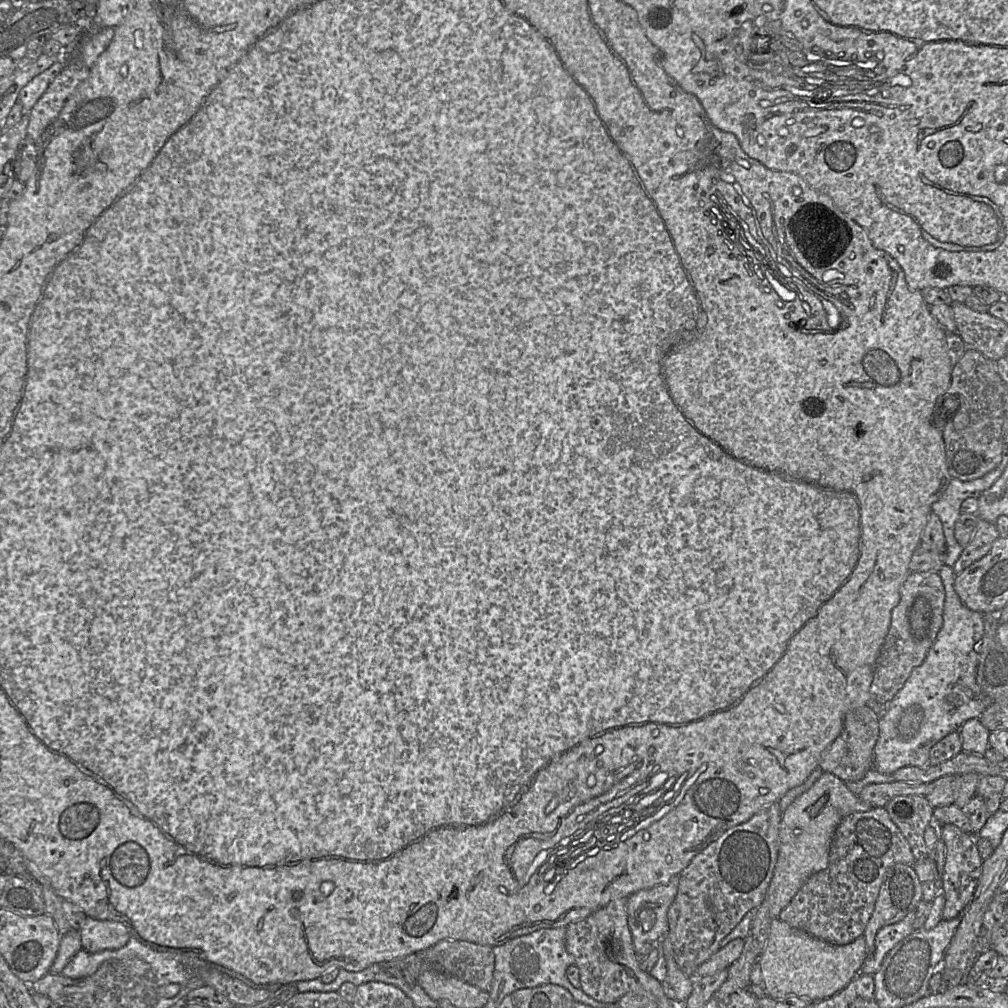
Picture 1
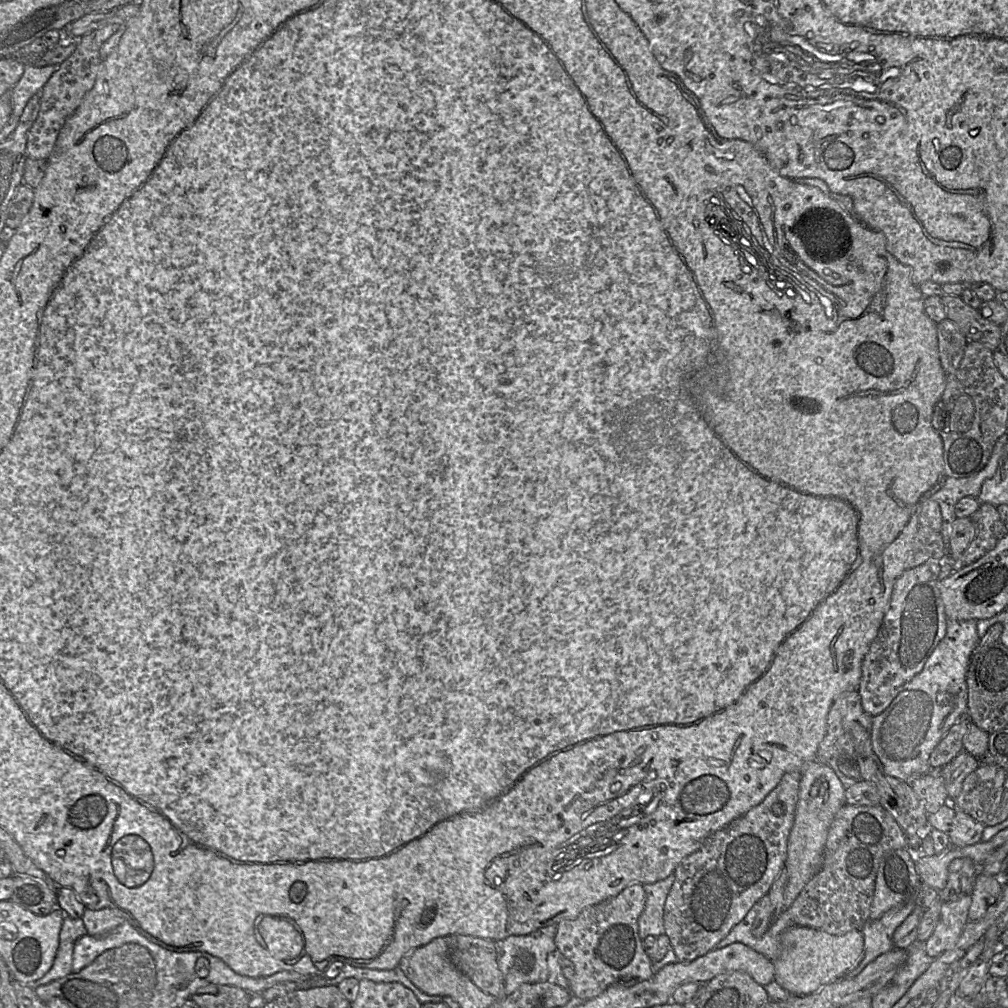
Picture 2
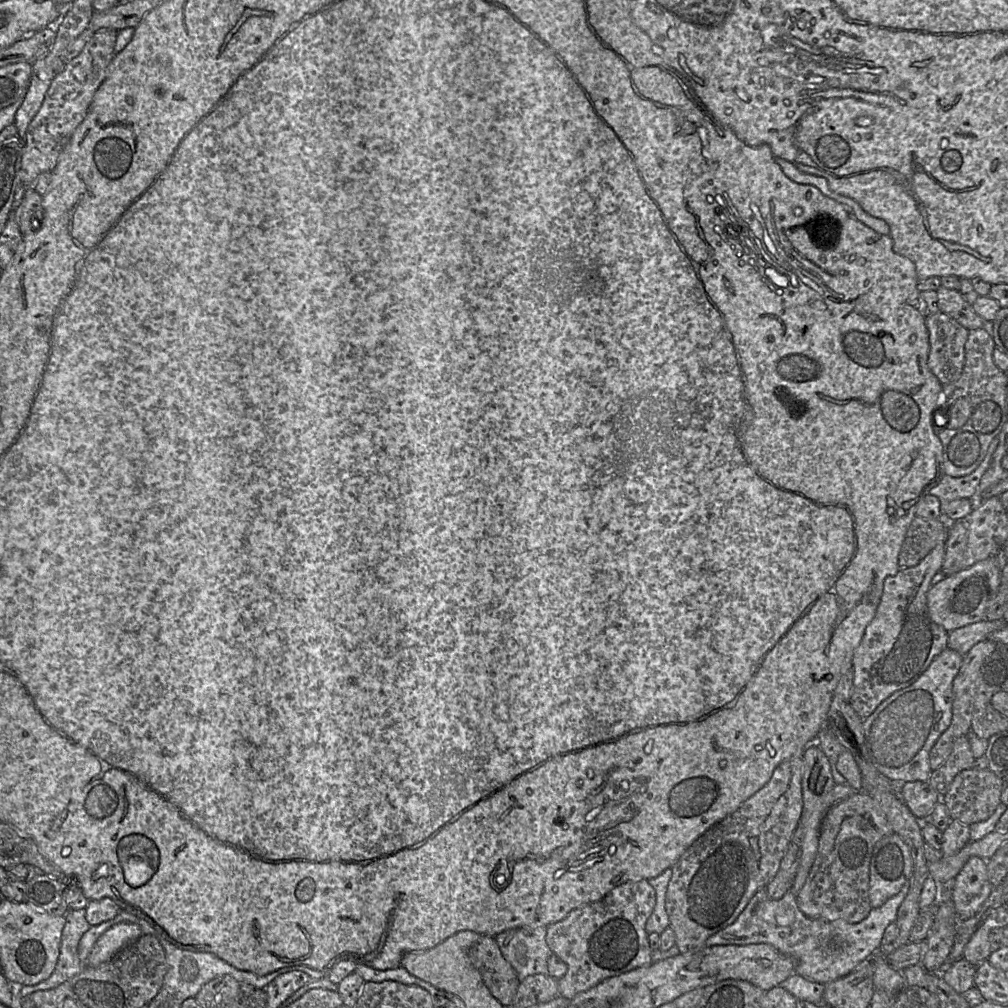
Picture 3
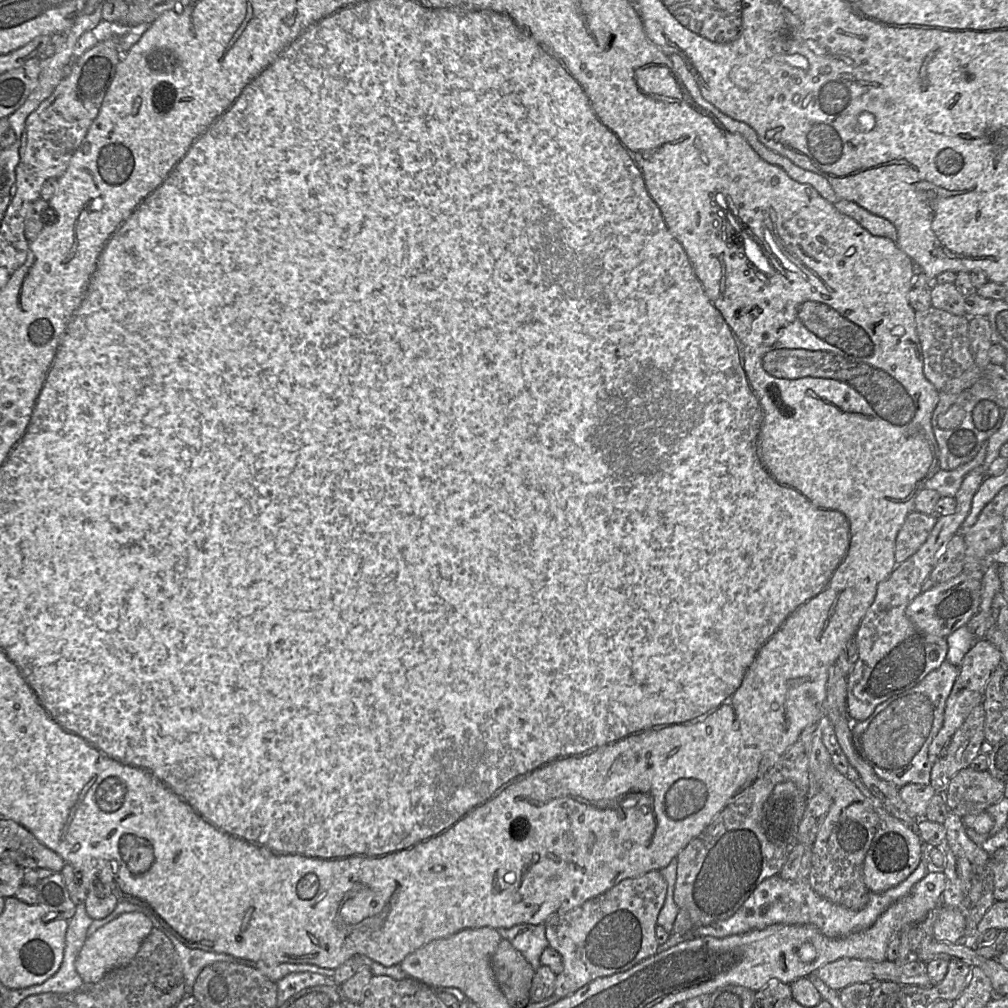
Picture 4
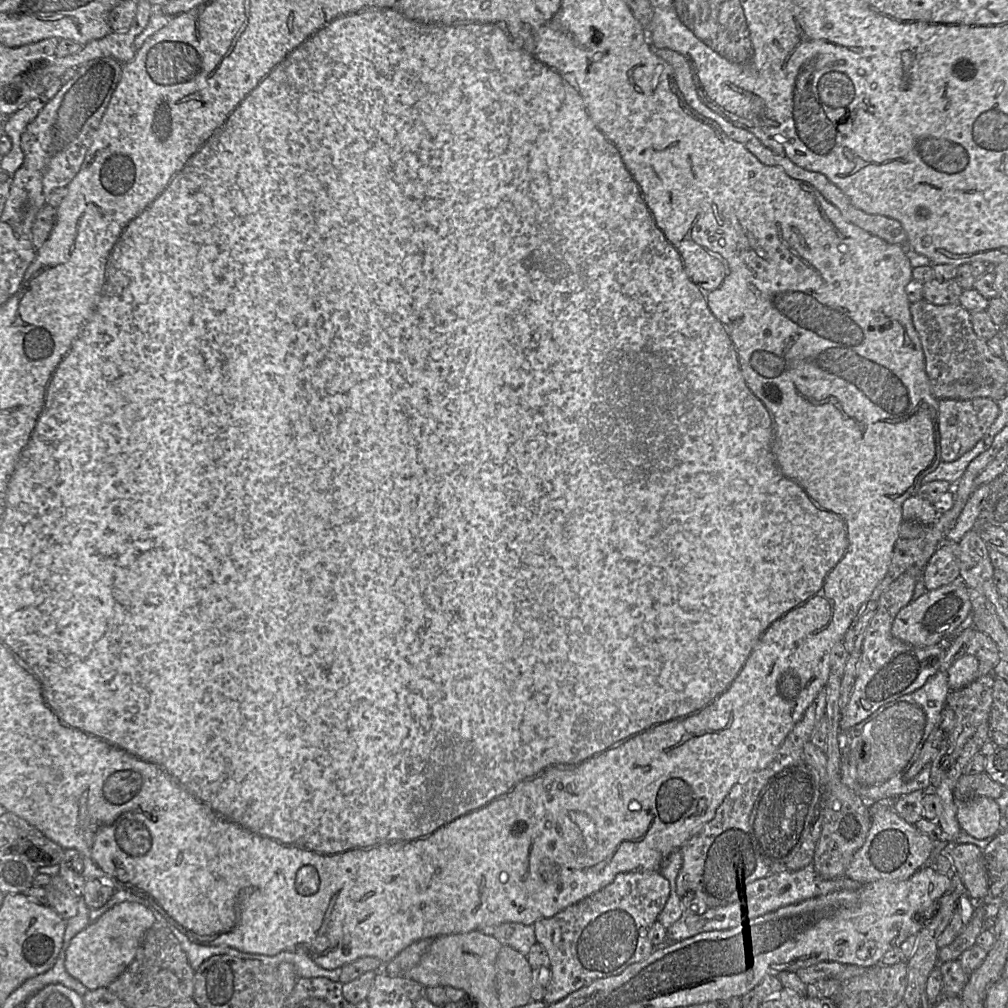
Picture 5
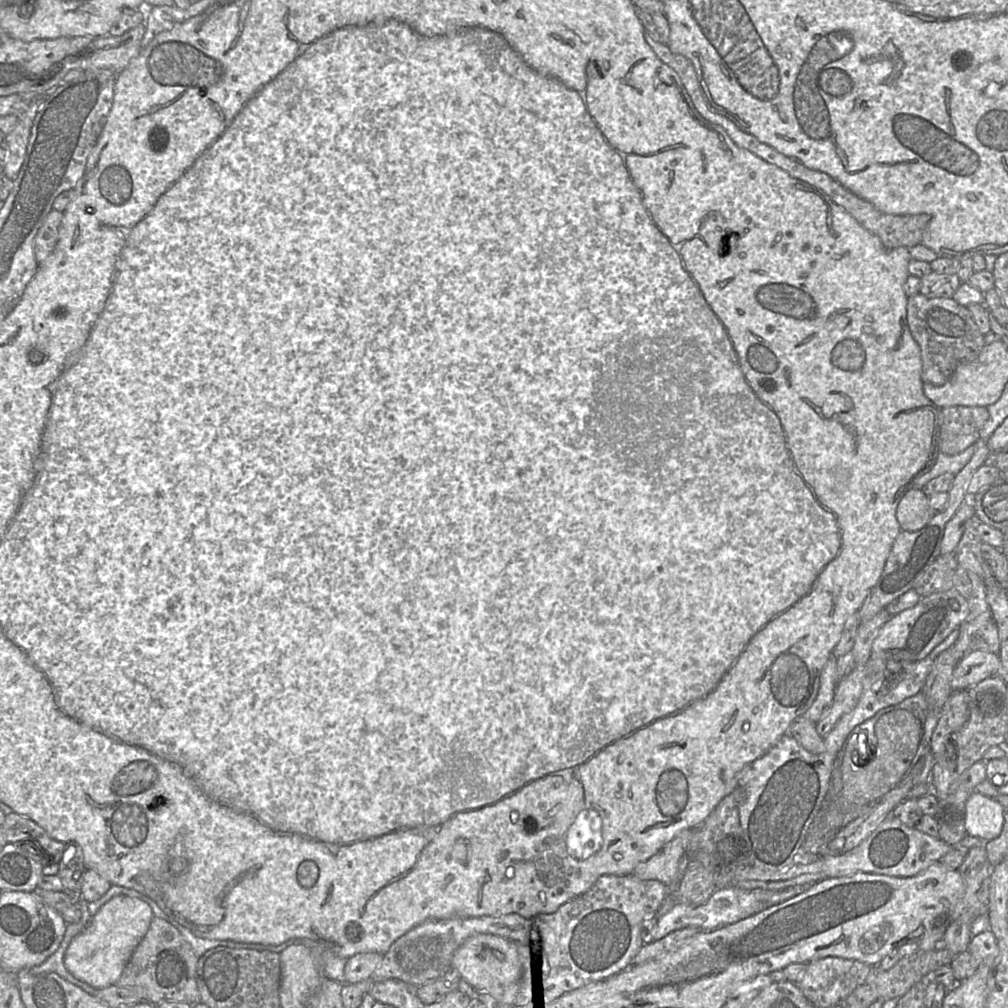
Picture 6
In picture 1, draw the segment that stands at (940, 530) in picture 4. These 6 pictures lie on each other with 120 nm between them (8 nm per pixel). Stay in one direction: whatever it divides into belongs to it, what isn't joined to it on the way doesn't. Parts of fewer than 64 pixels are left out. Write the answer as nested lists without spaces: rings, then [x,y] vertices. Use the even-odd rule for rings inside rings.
[[[910,572],[900,588],[900,601],[891,611],[889,631],[876,659],[873,680],[869,692],[875,707],[886,706],[903,687],[912,670],[924,661],[928,650],[934,643],[937,633],[943,625],[945,600],[944,586],[938,572]]]

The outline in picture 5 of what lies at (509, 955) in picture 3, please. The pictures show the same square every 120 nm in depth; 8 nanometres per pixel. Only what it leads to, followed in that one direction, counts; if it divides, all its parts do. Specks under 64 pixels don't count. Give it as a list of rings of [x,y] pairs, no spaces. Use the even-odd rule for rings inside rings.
[[[504,923],[486,927],[481,932],[494,937],[502,946],[510,946],[526,957],[531,947],[537,943],[534,925]]]

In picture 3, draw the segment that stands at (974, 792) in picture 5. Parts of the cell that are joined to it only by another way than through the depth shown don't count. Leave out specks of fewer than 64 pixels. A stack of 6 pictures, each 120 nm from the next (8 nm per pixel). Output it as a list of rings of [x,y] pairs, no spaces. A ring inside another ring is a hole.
[[[989,769],[964,770],[941,798],[953,820],[966,825],[987,820],[1001,803],[1004,780]]]

